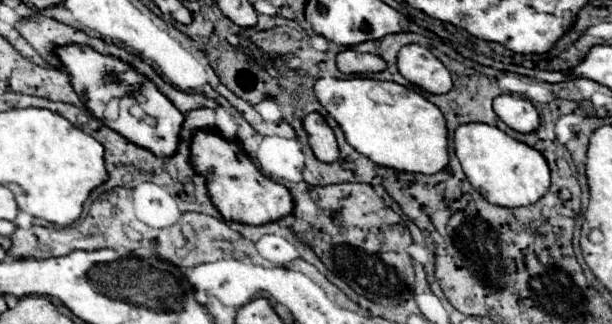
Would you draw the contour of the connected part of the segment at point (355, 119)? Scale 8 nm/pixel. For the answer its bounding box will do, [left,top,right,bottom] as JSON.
[316,77,448,175]

